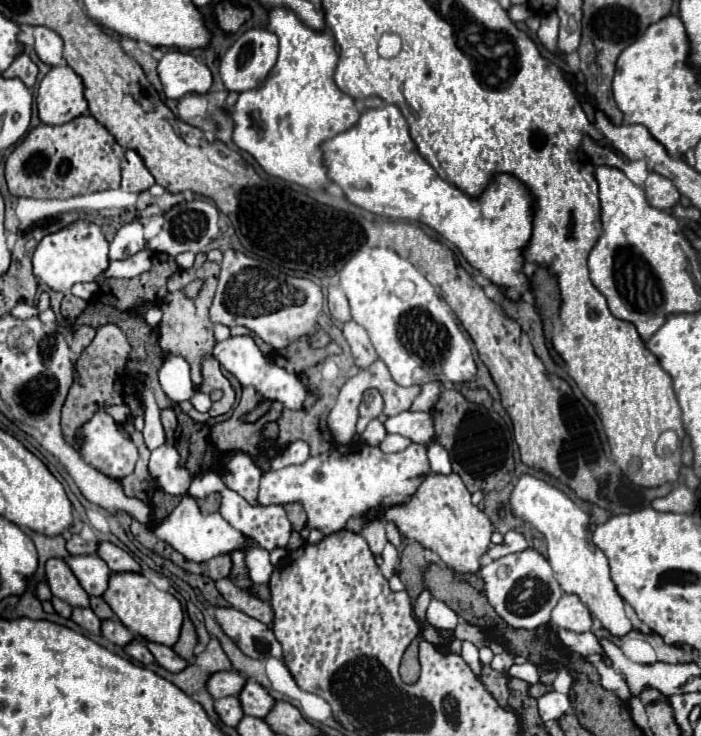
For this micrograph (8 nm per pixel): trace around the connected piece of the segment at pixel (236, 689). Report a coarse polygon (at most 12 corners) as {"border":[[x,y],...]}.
{"border":[[219,672],[207,682],[211,696],[239,696],[247,678]]}

